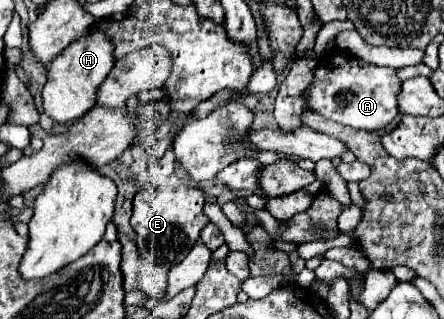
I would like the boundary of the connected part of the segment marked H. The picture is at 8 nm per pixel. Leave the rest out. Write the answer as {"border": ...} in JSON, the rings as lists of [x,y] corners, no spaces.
{"border":[[[93,24],[87,34],[83,34],[79,40],[69,44],[49,66],[47,84],[43,88],[43,108],[45,114],[51,116],[59,124],[69,124],[77,118],[81,118],[87,110],[95,106],[95,96],[103,80],[113,68],[115,62],[115,46],[103,32],[99,32],[99,26]]]}

